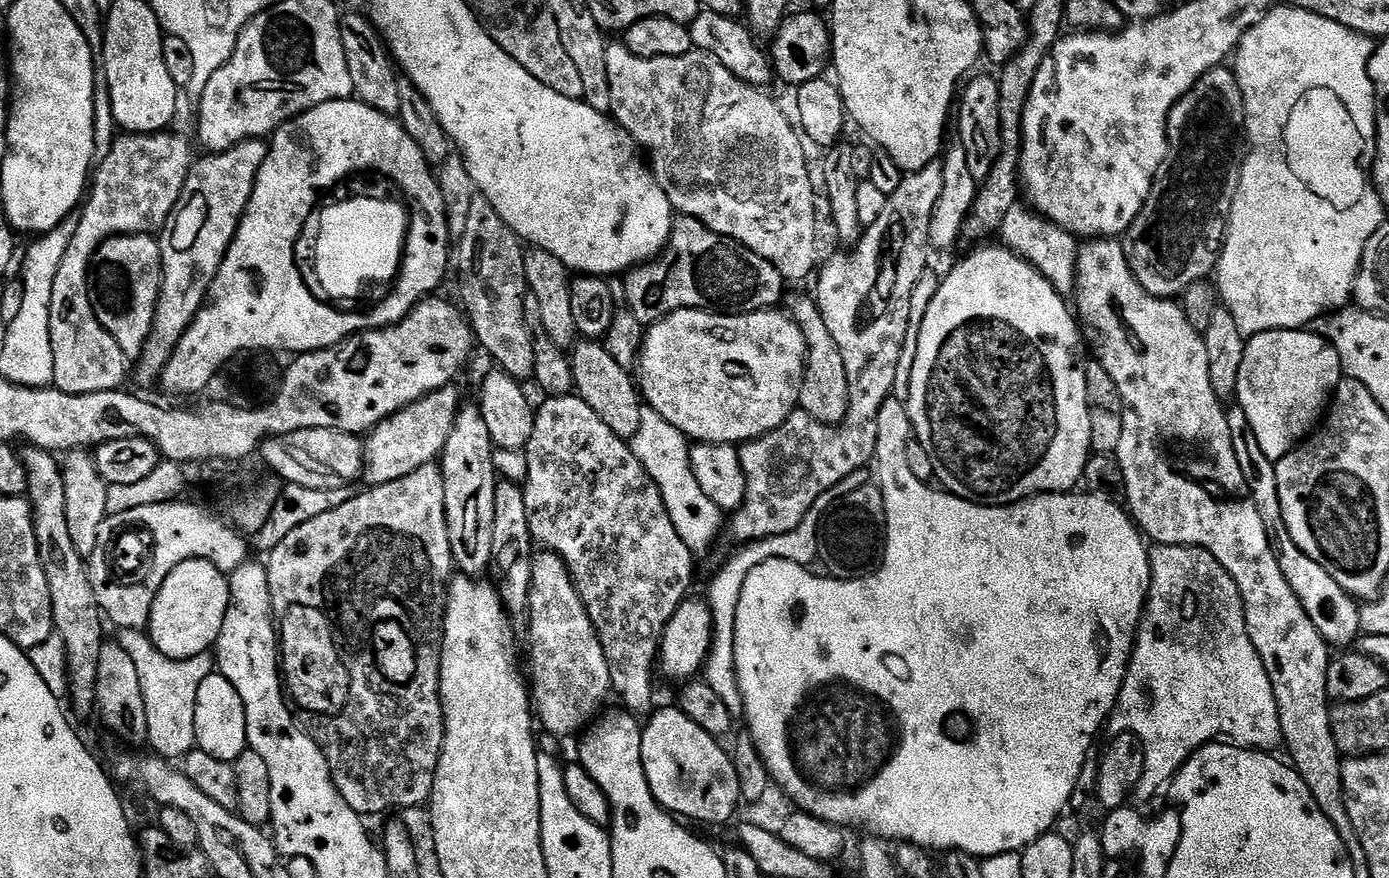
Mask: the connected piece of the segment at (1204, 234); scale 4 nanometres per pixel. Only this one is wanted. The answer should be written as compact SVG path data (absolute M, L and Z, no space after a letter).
M1221 66L1206 73L1172 107L1166 158L1138 218L1122 237L1126 262L1150 294L1176 298L1194 282L1213 275L1245 155L1242 90L1235 71Z

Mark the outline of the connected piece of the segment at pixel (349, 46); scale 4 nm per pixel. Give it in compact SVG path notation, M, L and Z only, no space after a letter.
M345 11L340 18L342 30L342 50L346 50L346 66L350 70L350 78L354 81L354 96L366 106L378 110L387 116L399 117L400 101L397 65L394 63L383 36L376 31L376 25L367 15L360 12Z

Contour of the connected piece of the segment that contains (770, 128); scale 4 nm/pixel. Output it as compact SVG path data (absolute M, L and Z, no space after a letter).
M623 42L608 45L606 78L610 78L612 119L632 133L632 139L646 153L658 186L662 186L679 215L692 216L719 236L746 246L773 264L785 281L813 275L817 267L818 188L812 185L808 173L801 133L792 129L787 114L767 96L765 89L742 82L708 52L693 50L678 58L638 58L638 54L630 54Z

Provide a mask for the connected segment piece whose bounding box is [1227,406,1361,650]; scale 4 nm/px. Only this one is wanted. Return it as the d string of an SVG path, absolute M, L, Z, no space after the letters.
M1238 406L1227 409L1230 438L1234 442L1234 454L1238 454L1238 466L1242 466L1242 478L1246 478L1248 489L1252 495L1254 506L1258 506L1258 515L1262 517L1262 526L1266 526L1266 538L1278 558L1278 566L1285 576L1286 582L1298 594L1298 602L1302 602L1302 610L1314 622L1318 634L1333 649L1344 650L1357 643L1361 635L1361 605L1314 562L1290 538L1290 530L1286 530L1286 518L1282 518L1282 498L1278 498L1278 474L1276 465L1266 454L1262 454L1262 446L1258 446L1258 438L1254 438L1254 430L1250 430L1250 422L1246 422L1246 414Z

